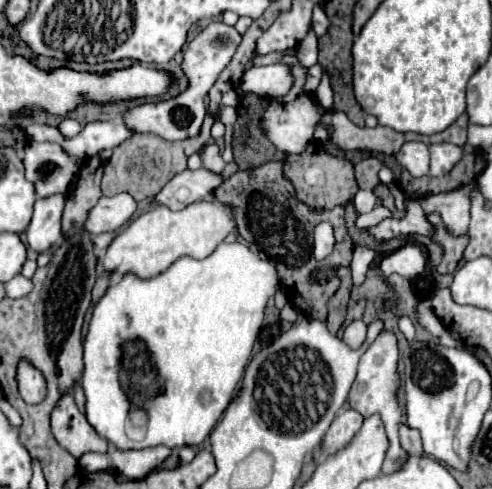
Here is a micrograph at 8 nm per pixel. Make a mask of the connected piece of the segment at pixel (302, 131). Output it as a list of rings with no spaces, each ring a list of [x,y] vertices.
[[[288,49],[288,51],[274,51],[274,53],[266,53],[266,55],[258,55],[254,57],[254,65],[272,65],[272,63],[284,63],[290,67],[292,73],[292,87],[290,91],[282,97],[282,99],[274,99],[268,103],[262,119],[260,119],[260,127],[264,129],[266,137],[284,153],[302,153],[306,149],[306,145],[312,141],[312,133],[316,123],[320,121],[320,117],[324,115],[324,107],[310,95],[304,91],[304,83],[306,83],[306,73],[308,69],[304,65],[300,65],[296,51]]]

